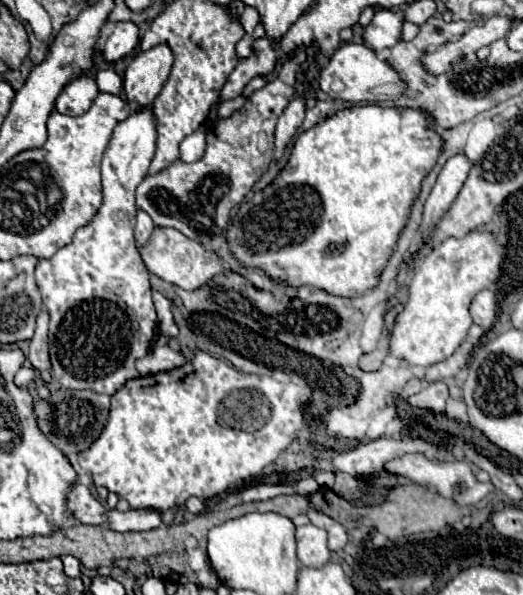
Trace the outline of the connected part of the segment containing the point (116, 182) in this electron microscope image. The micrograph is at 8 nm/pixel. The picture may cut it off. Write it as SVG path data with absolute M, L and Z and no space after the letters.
M143 107L143 109L137 109L135 113L131 113L127 117L127 121L121 121L115 129L113 129L113 135L111 135L111 141L109 141L109 147L105 149L105 155L103 155L103 165L101 165L101 173L103 173L103 205L99 209L99 213L95 215L95 219L81 227L73 241L59 249L53 257L49 259L41 259L37 269L35 269L35 281L39 285L39 291L43 295L43 303L45 303L45 309L49 311L51 315L51 325L49 325L49 353L51 353L51 375L53 379L59 381L61 387L65 389L91 389L95 393L107 393L107 395L113 395L115 391L119 391L125 381L133 379L133 377L139 377L137 369L135 369L135 361L145 357L149 347L151 347L151 337L153 337L153 331L157 329L157 315L155 315L155 309L153 309L153 301L151 301L151 285L149 285L149 271L145 269L143 261L141 261L141 255L137 253L137 243L135 243L135 237L133 237L133 227L135 227L135 211L137 211L137 205L135 205L135 189L137 185L143 181L143 177L147 175L147 169L149 169L149 163L151 163L151 157L155 155L155 141L157 141L157 129L155 129L155 115L153 115L153 109L151 107Z

